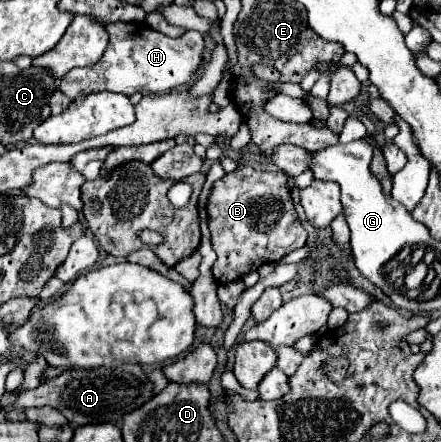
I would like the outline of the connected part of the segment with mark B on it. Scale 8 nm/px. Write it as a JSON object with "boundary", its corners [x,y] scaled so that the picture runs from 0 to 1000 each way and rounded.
{"boundary":[[[544,371],[531,389],[485,412],[467,480],[481,561],[494,575],[481,620],[503,643],[544,633],[594,597],[630,593],[694,552],[694,520],[667,475],[653,398],[644,389],[585,389],[562,371]]]}

